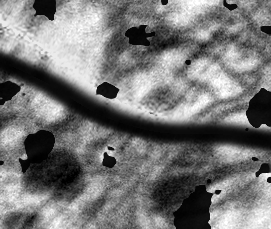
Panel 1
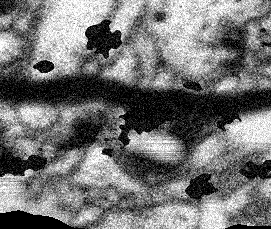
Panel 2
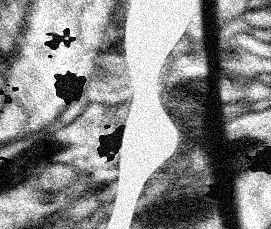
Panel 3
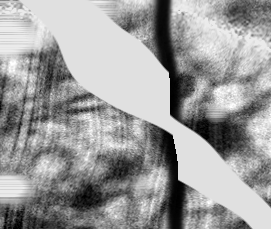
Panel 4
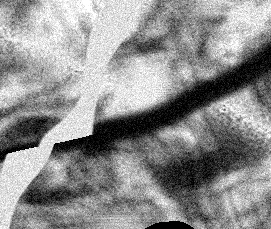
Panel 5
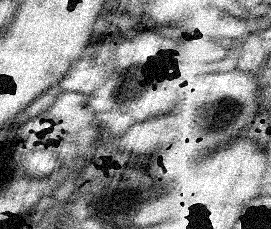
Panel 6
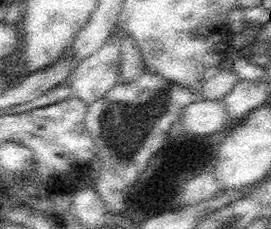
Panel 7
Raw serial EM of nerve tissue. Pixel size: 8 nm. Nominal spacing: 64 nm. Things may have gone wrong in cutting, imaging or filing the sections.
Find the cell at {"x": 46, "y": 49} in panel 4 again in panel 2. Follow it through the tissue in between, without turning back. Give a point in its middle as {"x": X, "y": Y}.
{"x": 3, "y": 48}

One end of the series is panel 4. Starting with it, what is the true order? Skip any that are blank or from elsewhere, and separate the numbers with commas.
4, 7, 2, 5, 3, 6, 1

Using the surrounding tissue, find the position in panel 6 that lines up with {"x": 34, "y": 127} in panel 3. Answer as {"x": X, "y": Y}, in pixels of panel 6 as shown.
{"x": 1, "y": 114}

